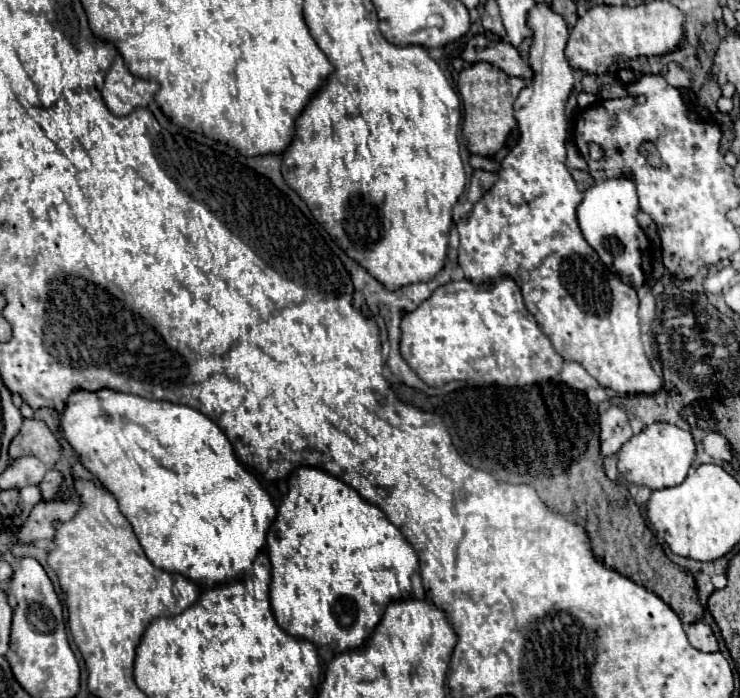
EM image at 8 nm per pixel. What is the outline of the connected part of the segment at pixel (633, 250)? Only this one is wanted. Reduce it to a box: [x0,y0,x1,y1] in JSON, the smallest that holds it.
[578,175,650,289]

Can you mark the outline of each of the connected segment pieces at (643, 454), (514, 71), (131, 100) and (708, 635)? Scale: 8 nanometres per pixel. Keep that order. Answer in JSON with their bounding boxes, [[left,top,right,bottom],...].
[[616,423,696,489],[462,35,534,79],[102,55,160,115],[686,621,718,651]]

